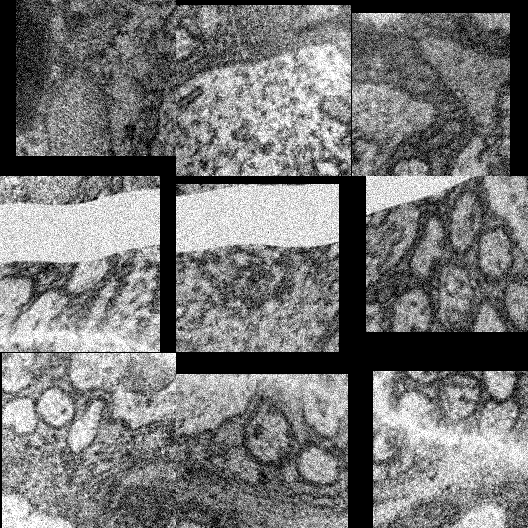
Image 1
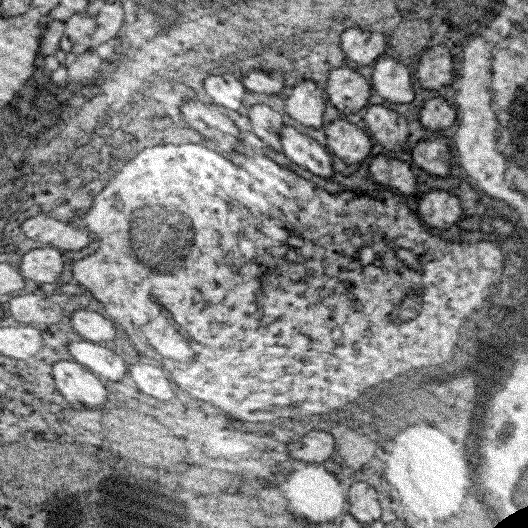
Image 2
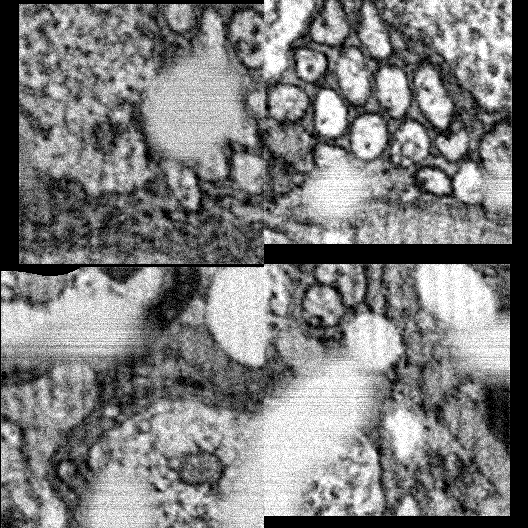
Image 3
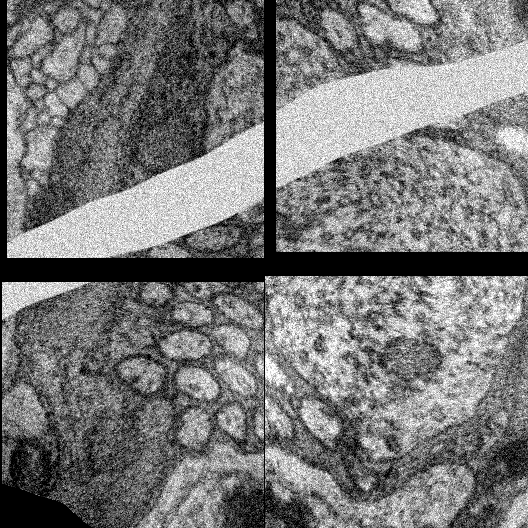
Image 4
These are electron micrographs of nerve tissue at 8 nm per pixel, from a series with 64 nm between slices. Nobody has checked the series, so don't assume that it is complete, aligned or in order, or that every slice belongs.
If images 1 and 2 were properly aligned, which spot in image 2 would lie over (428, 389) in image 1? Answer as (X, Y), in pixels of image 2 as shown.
(327, 111)

